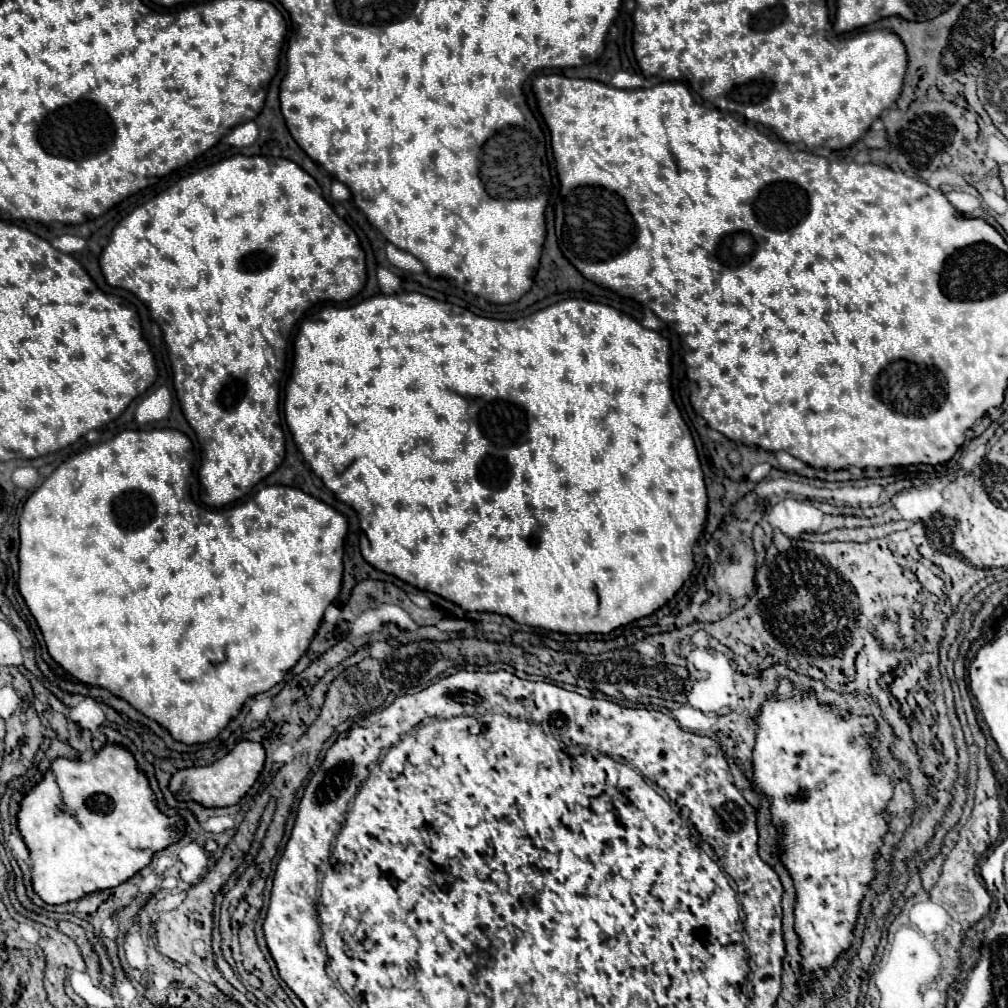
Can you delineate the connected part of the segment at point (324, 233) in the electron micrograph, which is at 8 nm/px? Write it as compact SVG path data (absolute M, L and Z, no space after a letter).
M235 155L235 157L229 157L215 165L209 165L205 169L177 181L173 187L165 189L163 193L153 197L145 205L137 207L131 215L127 215L113 229L111 241L103 249L99 263L101 263L101 271L107 279L107 283L135 293L149 307L151 317L163 329L163 337L169 347L169 359L173 365L175 391L177 391L181 409L183 409L187 421L191 423L191 427L197 431L197 437L201 443L203 461L201 461L201 469L199 469L199 481L205 489L205 495L201 495L203 503L207 503L211 507L223 508L244 499L261 480L279 467L279 463L285 457L285 435L283 435L281 417L279 417L279 383L281 383L283 369L287 363L285 349L287 349L287 339L289 339L293 327L313 305L323 303L323 301L333 301L333 303L349 301L363 289L363 285L367 281L365 251L359 245L357 233L345 221L341 221L341 217L325 201L319 183L307 171L303 171L297 163L283 159L283 157Z

